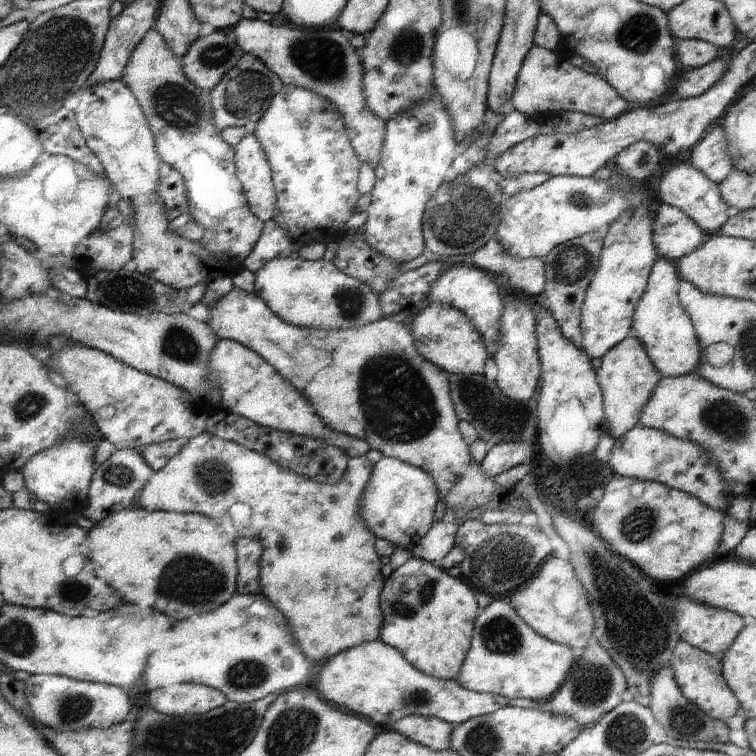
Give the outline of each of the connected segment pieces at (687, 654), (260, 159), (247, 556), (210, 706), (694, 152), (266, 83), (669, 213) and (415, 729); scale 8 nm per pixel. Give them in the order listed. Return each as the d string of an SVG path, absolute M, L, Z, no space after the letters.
M680 641L674 648L672 655L671 669L673 670L674 680L682 694L692 703L701 708L704 713L712 718L726 721L736 715L740 704L736 696L722 674L721 661L719 658L690 646L687 642Z
M250 131L234 148L237 177L246 195L247 207L266 222L276 214L276 189L271 168L258 139Z
M240 538L238 548L238 574L236 592L247 595L260 595L260 544L252 538Z
M174 684L148 692L148 706L173 717L202 715L221 708L226 701L219 690L200 684Z
M720 123L714 125L702 137L698 144L691 148L690 162L706 178L720 184L732 172L734 165L726 148L724 129Z
M244 54L240 62L226 72L214 90L209 91L214 126L222 131L228 127L254 126L270 108L271 100L284 88L283 82L256 56Z
M663 203L653 219L653 243L659 257L680 260L702 246L706 235L679 208Z
M418 715L401 718L390 727L398 734L436 752L444 752L450 748L452 728L454 725L443 720Z

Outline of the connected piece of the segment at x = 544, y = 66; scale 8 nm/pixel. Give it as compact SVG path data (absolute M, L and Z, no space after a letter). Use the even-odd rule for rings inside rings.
M533 44L526 54L522 70L518 73L518 82L514 96L510 98L515 110L540 118L552 118L556 112L582 112L590 116L600 116L604 120L614 120L628 112L630 104L627 103L604 78L600 75L585 72L576 67L569 60L562 59L556 51Z

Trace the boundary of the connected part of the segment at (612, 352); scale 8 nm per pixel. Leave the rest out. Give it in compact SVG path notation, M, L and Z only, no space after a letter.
M629 334L620 344L615 344L595 362L597 381L604 398L604 414L609 424L609 435L620 440L631 428L639 425L642 408L650 400L663 374L652 364L638 337Z

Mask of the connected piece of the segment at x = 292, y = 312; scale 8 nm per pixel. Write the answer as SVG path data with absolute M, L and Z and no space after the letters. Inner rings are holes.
M278 256L266 262L255 276L255 293L278 318L300 328L346 330L384 318L377 294L362 281L340 272L330 261Z

